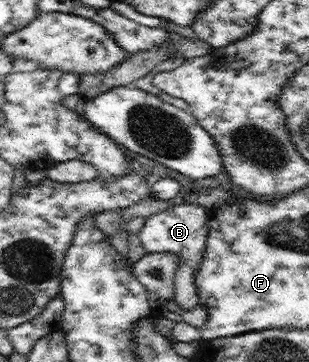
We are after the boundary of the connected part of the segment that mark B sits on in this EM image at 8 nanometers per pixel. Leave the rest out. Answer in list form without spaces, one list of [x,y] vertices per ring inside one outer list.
[[[195,201],[190,204],[170,206],[161,213],[146,218],[145,225],[137,233],[147,253],[168,252],[180,256],[180,267],[176,271],[175,300],[182,308],[190,309],[199,305],[199,297],[195,286],[195,272],[204,257],[208,237],[208,210]]]

